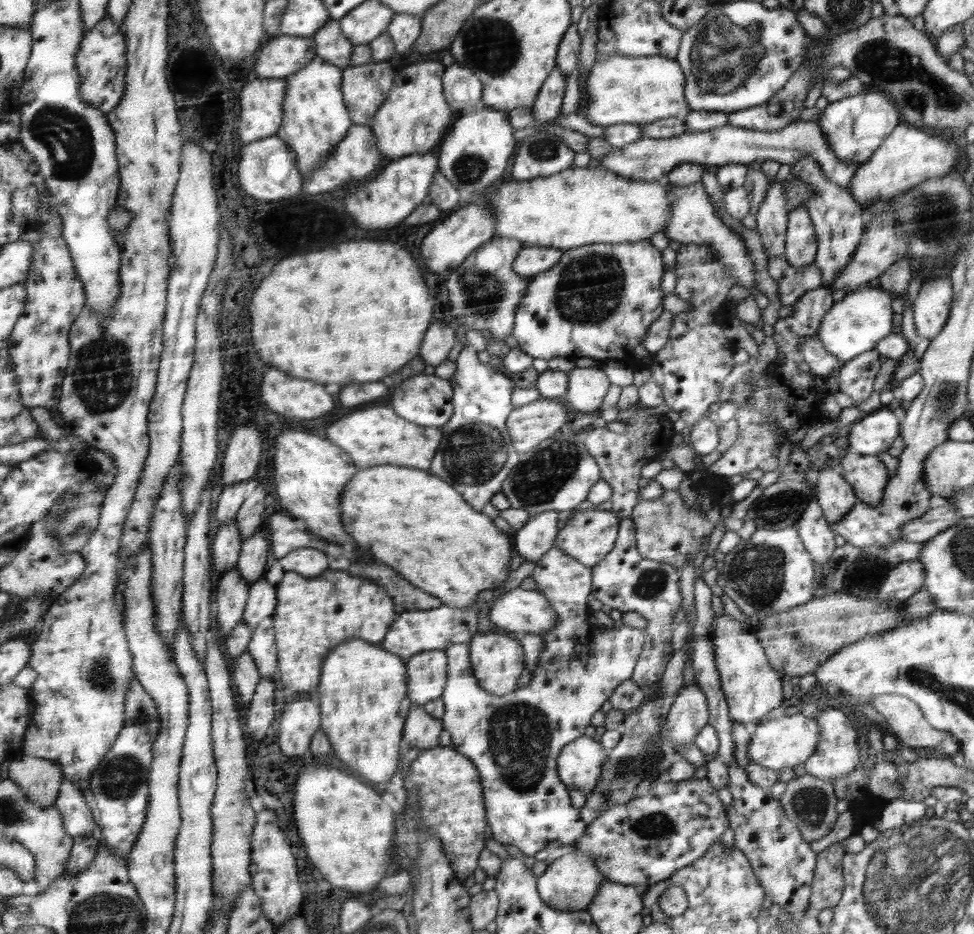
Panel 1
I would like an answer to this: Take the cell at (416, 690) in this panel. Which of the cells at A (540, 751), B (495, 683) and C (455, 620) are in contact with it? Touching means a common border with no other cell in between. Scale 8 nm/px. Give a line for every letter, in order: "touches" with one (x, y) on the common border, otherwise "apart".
A: touches (447, 665)
B: apart
C: touches (425, 650)

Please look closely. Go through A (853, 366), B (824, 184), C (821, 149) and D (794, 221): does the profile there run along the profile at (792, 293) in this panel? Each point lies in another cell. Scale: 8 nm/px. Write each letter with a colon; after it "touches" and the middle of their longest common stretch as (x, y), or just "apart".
A: apart
B: touches (820, 272)
C: apart
D: touches (793, 265)

